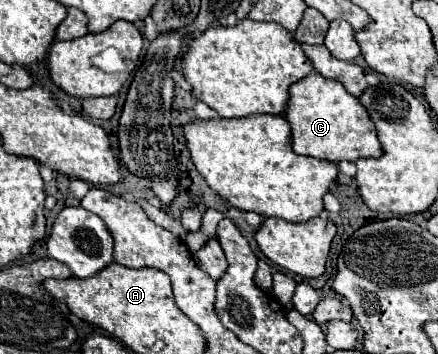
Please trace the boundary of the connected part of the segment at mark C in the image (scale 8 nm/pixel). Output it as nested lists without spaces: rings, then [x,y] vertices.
[[[311,73],[305,79],[293,83],[283,117],[291,125],[293,151],[299,155],[327,159],[333,163],[381,155],[377,131],[365,107],[361,107],[357,97],[347,93],[339,81],[329,81],[317,73]]]

